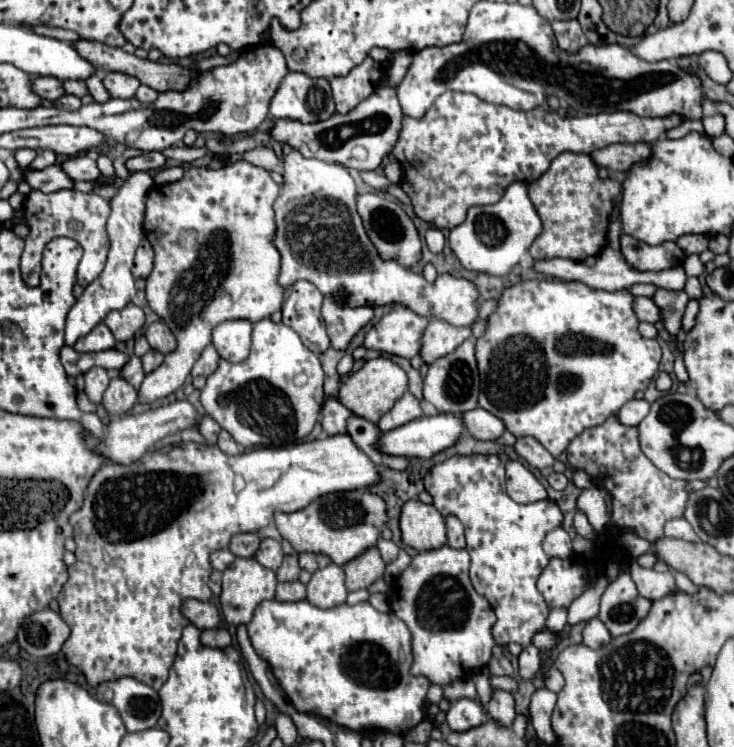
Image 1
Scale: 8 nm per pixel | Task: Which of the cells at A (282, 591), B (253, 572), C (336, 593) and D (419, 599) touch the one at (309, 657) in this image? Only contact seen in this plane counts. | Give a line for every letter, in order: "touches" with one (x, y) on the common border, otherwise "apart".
A: touches (289, 601)
B: touches (257, 607)
C: touches (323, 608)
D: touches (411, 647)

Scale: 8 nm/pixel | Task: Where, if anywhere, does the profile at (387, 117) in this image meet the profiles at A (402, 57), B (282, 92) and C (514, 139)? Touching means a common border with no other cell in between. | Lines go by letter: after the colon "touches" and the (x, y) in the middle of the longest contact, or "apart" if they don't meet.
A: touches (388, 86)
B: touches (305, 122)
C: touches (399, 135)

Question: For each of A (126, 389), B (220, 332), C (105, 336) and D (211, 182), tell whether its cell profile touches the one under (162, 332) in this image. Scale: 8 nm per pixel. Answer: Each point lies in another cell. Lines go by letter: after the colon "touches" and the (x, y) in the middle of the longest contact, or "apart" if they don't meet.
A: apart
B: apart
C: apart
D: touches (172, 333)

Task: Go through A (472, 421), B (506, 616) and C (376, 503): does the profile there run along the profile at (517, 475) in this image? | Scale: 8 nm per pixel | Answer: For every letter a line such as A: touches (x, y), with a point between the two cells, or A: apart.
A: apart
B: touches (510, 496)
C: apart

